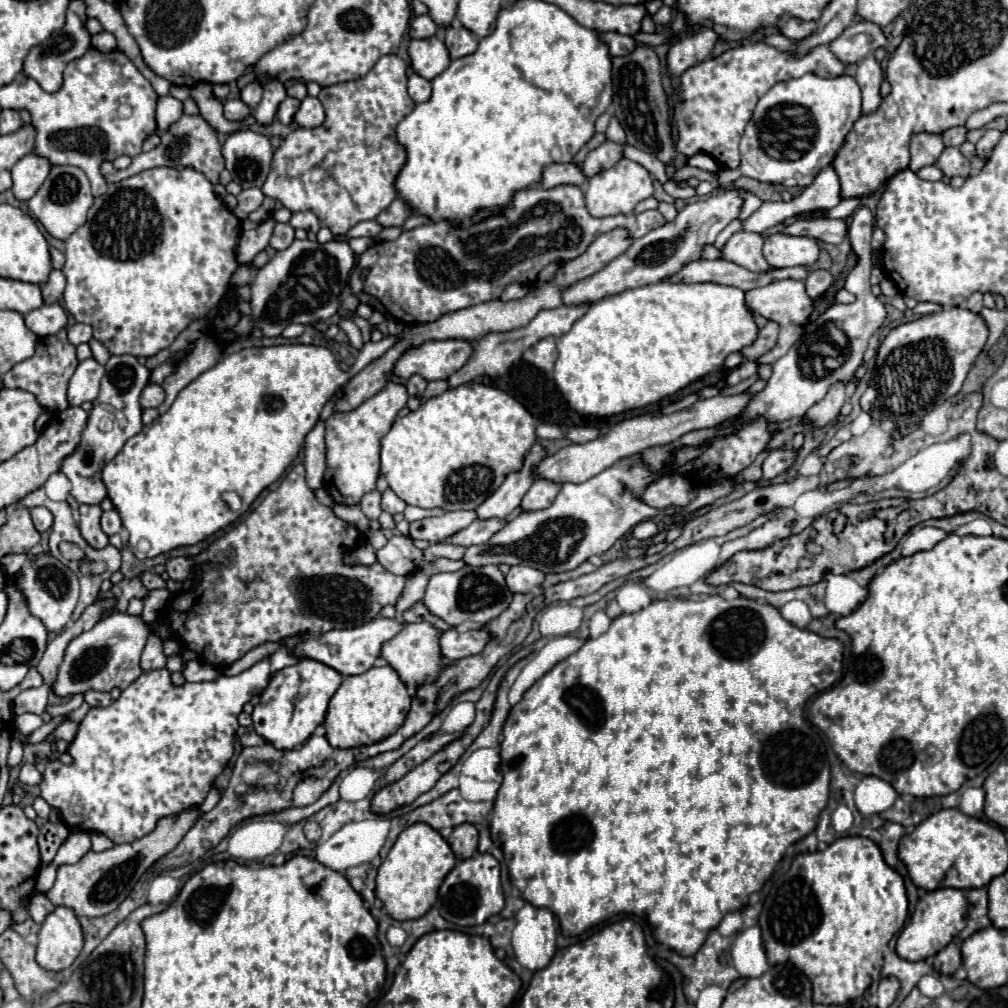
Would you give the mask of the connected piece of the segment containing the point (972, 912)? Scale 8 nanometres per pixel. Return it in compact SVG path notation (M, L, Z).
M977 888L977 890L967 890L965 894L969 900L969 918L967 918L965 930L959 934L961 940L965 940L967 936L971 936L977 930L991 926L991 920L987 916L987 890Z

